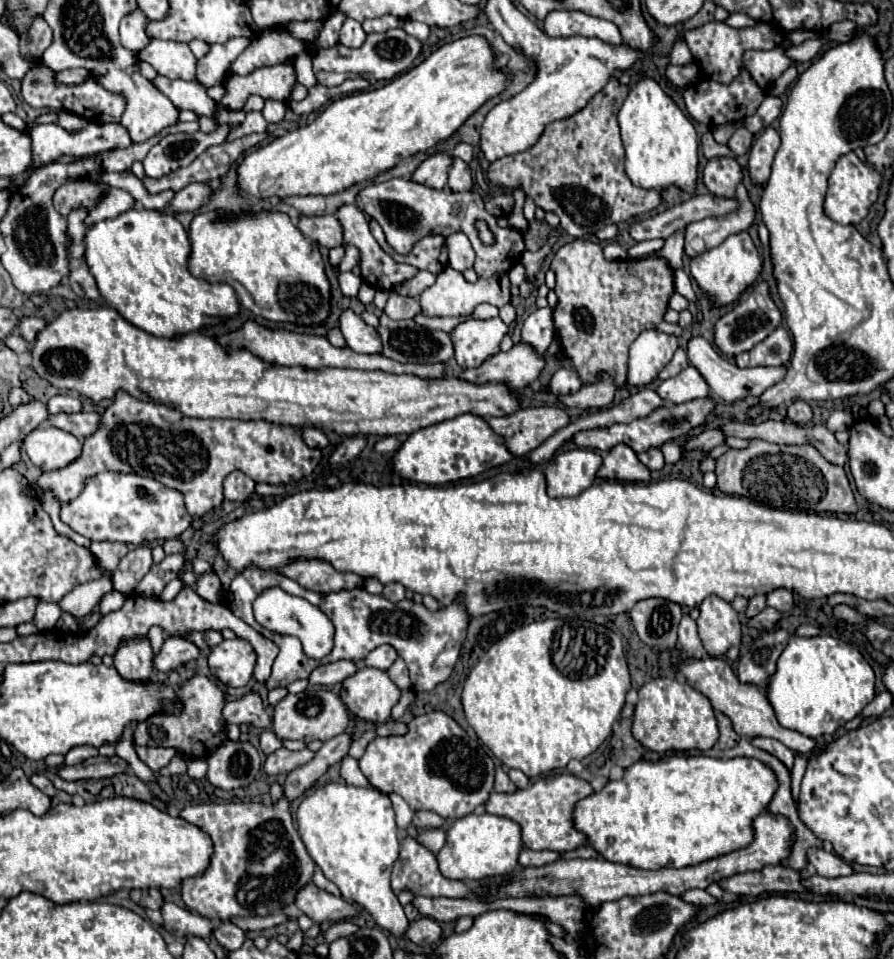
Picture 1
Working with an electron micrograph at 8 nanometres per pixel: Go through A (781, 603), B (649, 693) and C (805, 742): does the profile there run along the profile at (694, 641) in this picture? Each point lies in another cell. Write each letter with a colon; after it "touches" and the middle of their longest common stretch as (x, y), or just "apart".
A: apart
B: apart
C: touches (695, 658)

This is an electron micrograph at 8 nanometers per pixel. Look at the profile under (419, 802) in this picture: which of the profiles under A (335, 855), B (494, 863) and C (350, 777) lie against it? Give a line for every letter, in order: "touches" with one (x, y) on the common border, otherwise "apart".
A: touches (379, 790)
B: touches (464, 816)
C: touches (363, 773)

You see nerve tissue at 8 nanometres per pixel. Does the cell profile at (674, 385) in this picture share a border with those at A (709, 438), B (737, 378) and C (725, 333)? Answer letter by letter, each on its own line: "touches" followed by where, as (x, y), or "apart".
A: apart
B: touches (702, 376)
C: apart

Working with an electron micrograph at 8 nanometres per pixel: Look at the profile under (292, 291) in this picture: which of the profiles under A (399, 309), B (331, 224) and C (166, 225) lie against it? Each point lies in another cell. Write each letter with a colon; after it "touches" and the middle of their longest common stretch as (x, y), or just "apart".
A: apart
B: touches (306, 236)
C: touches (204, 278)

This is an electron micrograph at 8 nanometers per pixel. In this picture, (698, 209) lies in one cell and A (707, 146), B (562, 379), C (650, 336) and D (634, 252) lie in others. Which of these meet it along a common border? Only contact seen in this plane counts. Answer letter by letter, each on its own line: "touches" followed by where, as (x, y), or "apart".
A: apart
B: apart
C: apart
D: touches (652, 239)

